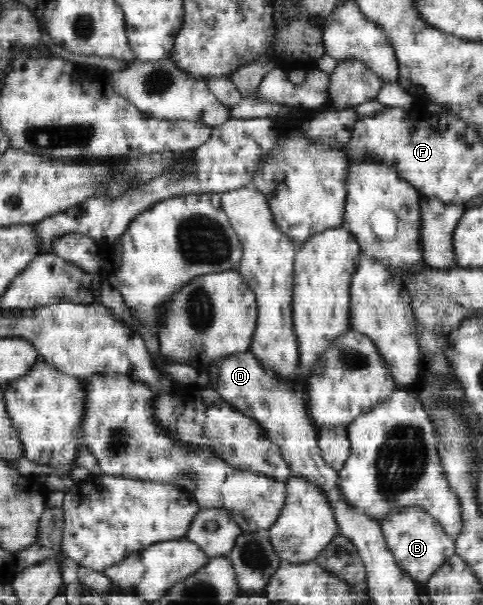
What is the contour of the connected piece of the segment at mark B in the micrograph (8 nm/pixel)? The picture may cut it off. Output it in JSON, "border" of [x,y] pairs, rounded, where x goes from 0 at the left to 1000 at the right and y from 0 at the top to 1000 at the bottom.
{"border":[[[849,833],[803,846],[789,858],[789,873],[803,907],[820,922],[828,940],[849,950],[878,974],[888,952],[913,937],[930,919],[944,917],[942,891],[930,886],[905,858],[899,858],[878,838]]]}

